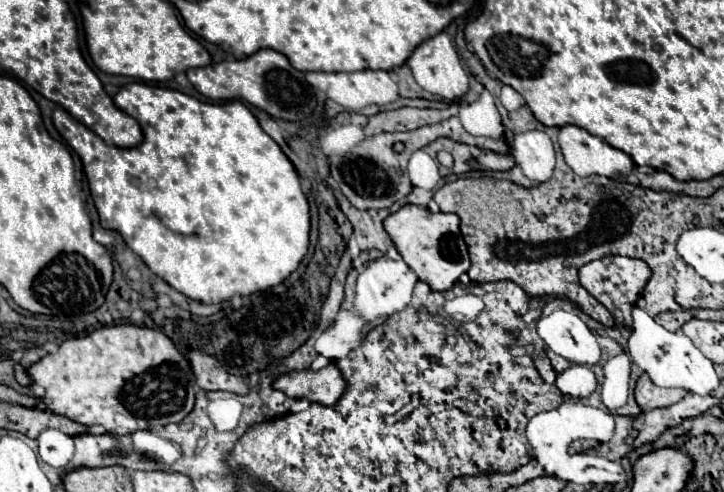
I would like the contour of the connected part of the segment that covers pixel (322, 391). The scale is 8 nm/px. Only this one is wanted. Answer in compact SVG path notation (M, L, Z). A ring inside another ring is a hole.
M329 363L319 371L303 369L285 373L275 381L273 387L287 393L289 397L309 399L321 405L335 405L343 395L347 383L341 369L335 363Z

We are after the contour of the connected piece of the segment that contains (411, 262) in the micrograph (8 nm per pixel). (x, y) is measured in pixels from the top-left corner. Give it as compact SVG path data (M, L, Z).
M405 205L397 213L387 217L383 221L383 227L395 243L399 255L405 259L405 263L433 291L451 289L471 265L467 245L459 231L459 217L453 213L433 213L427 207Z

